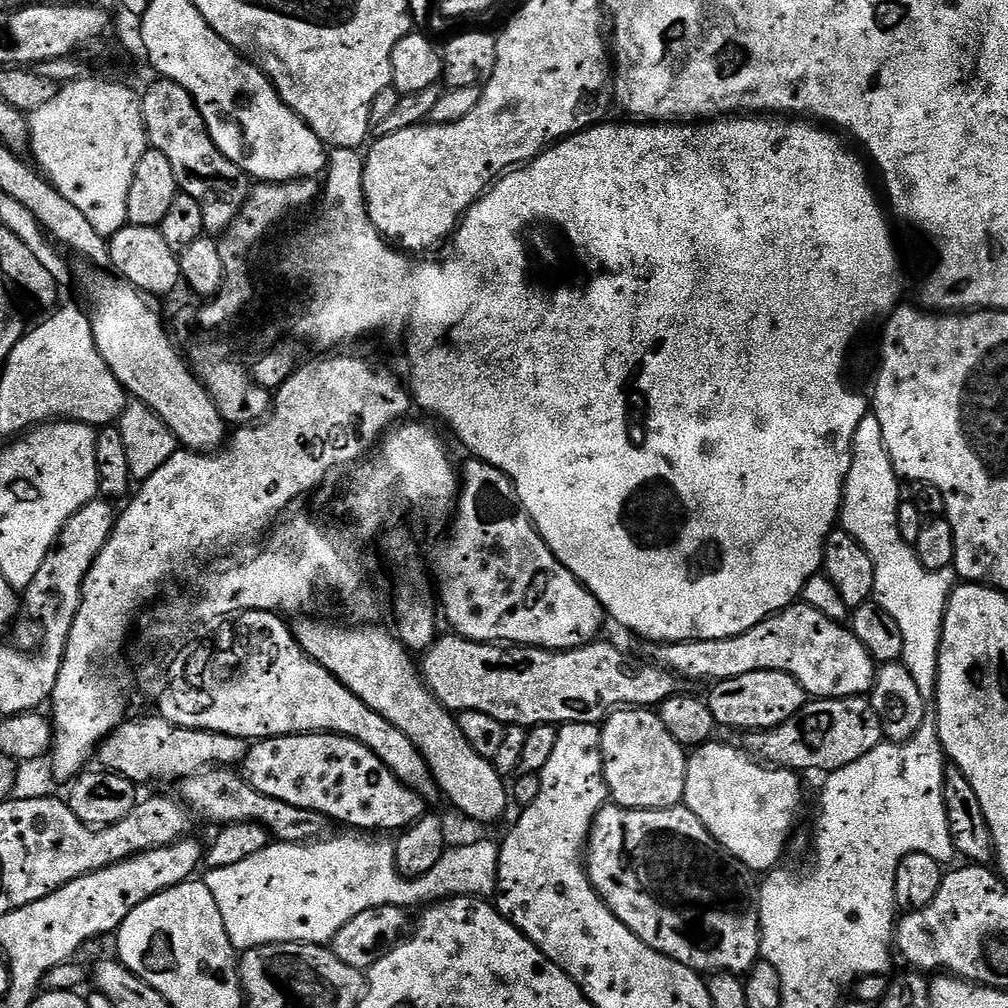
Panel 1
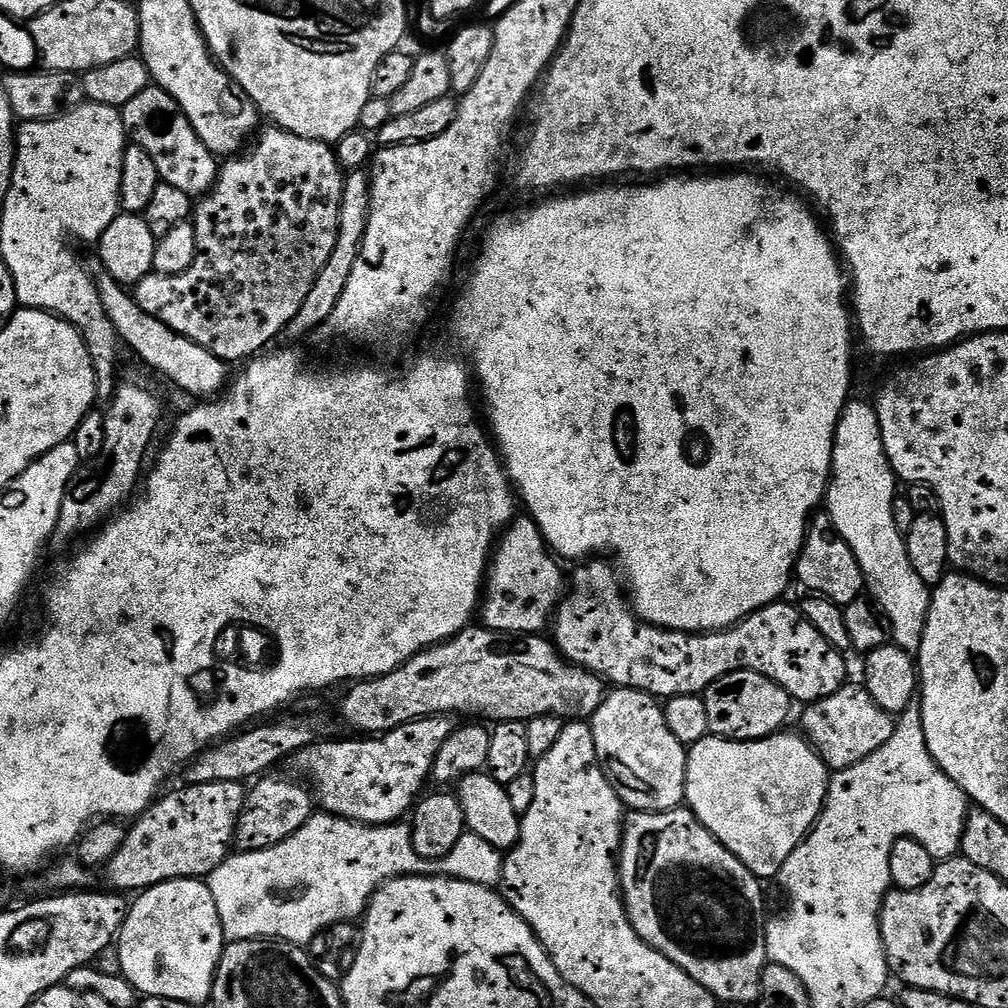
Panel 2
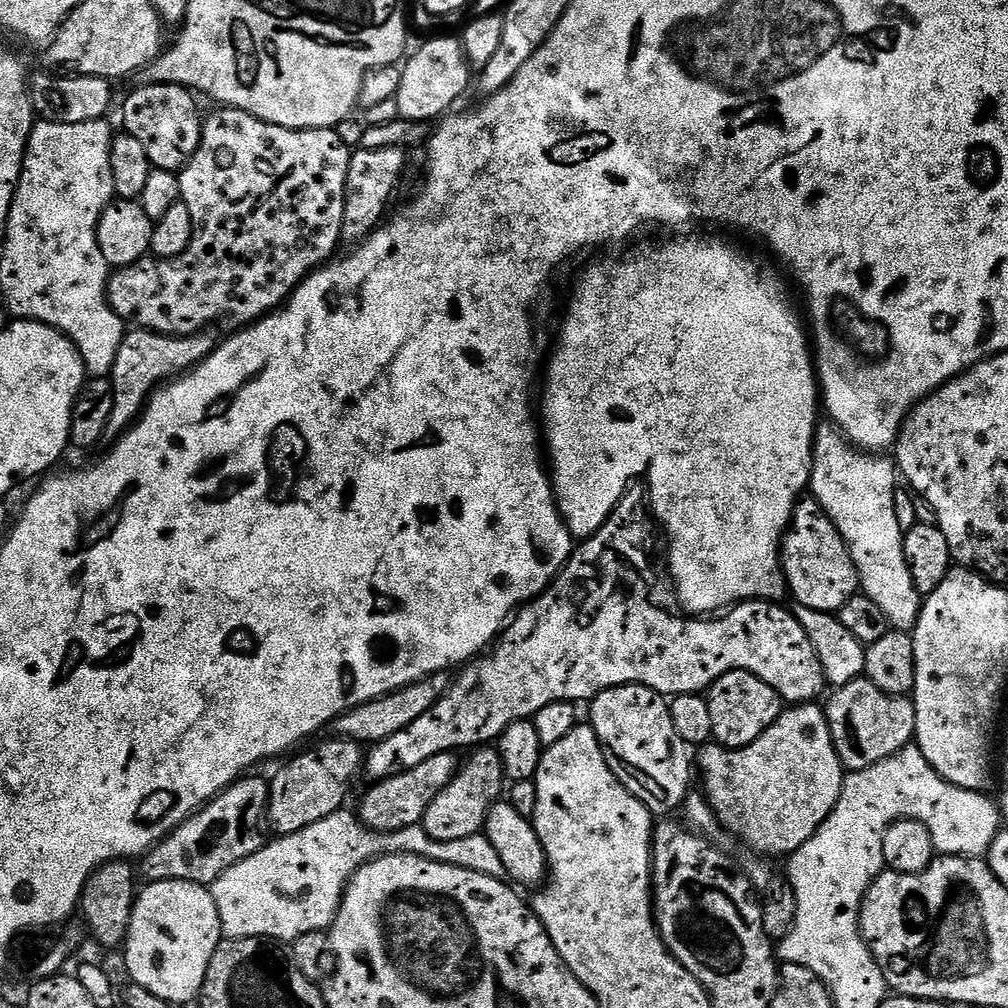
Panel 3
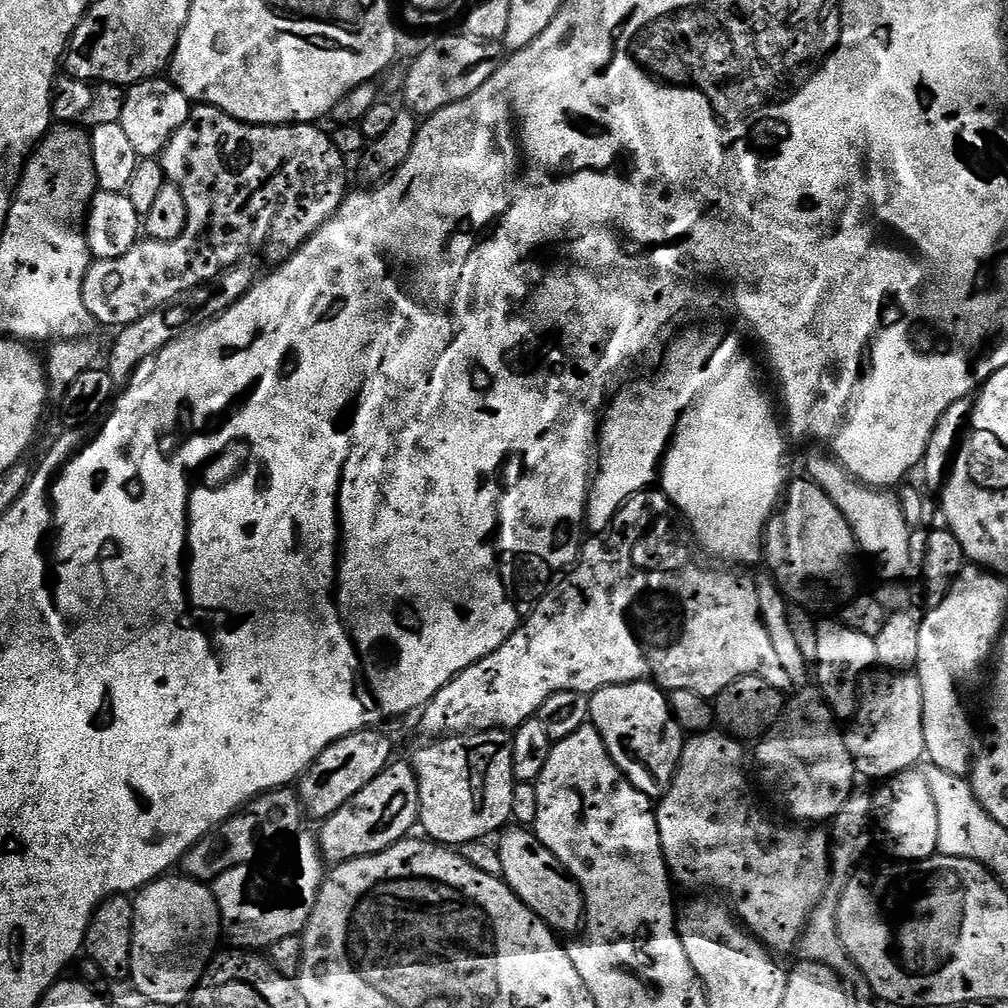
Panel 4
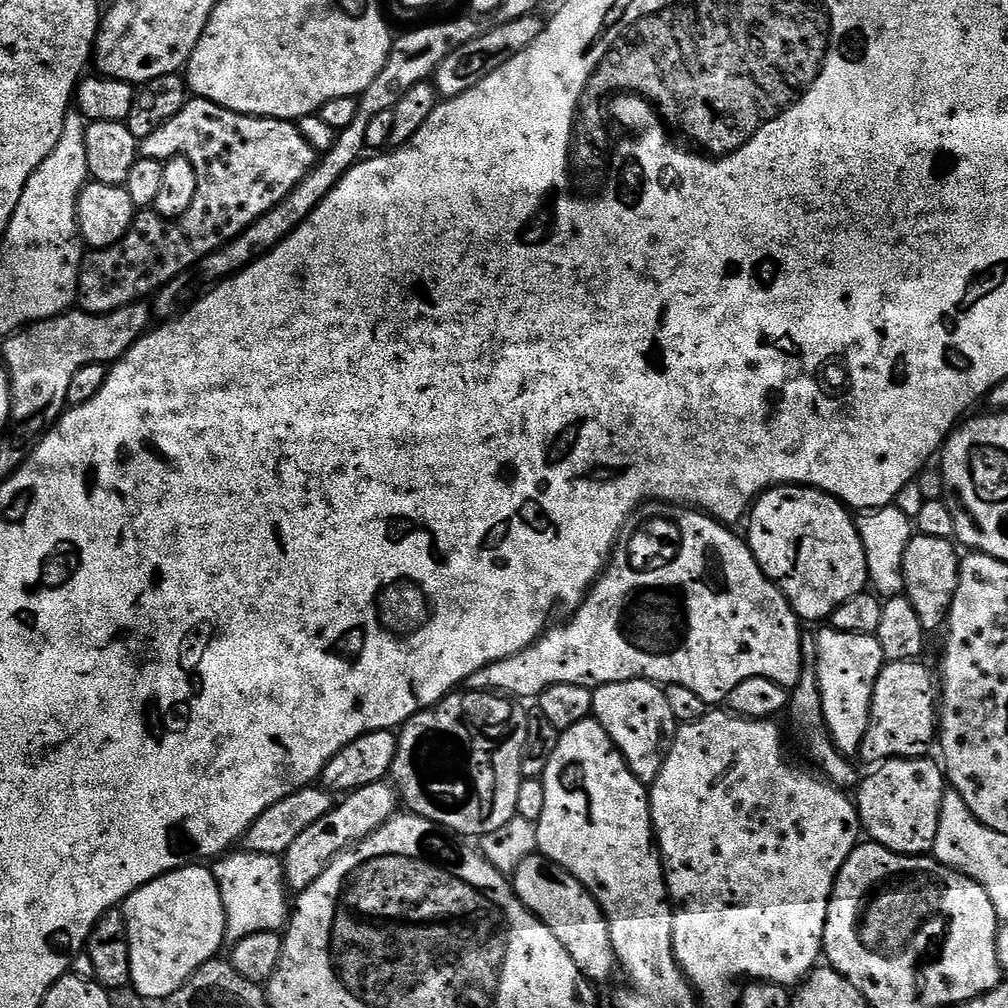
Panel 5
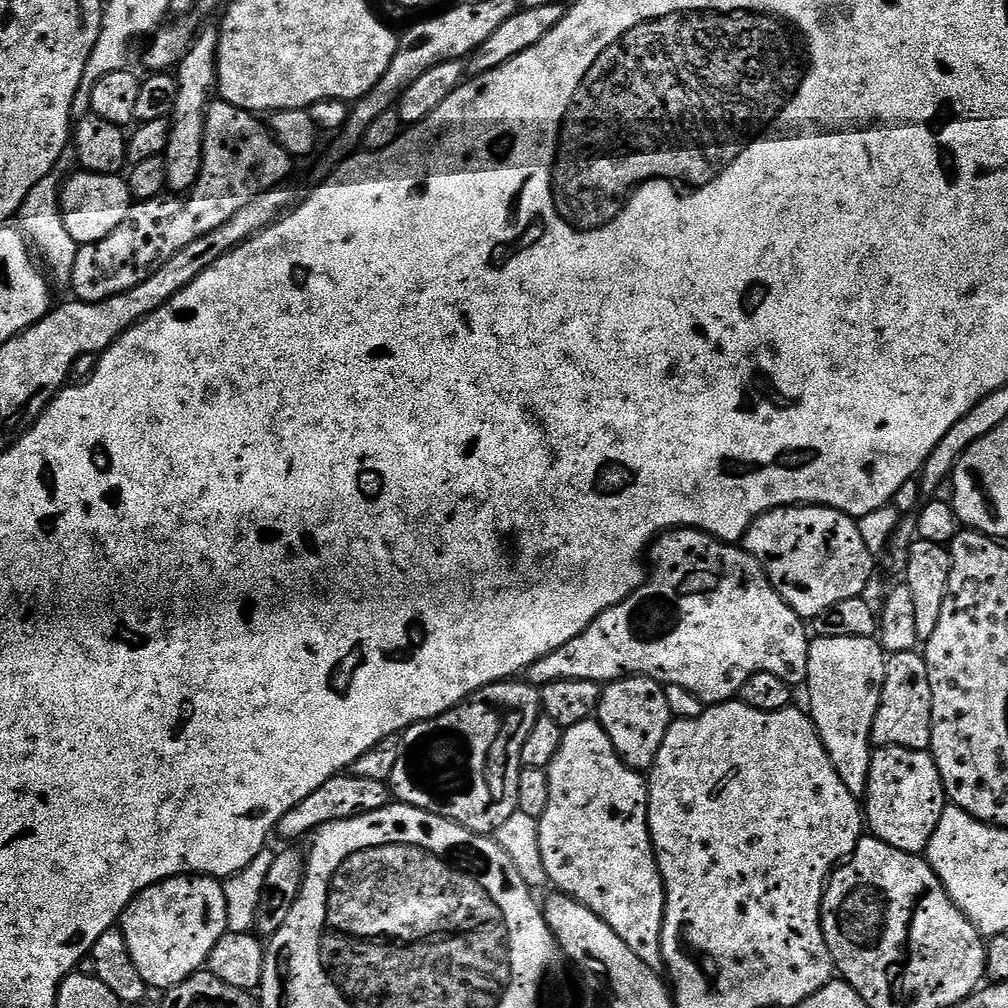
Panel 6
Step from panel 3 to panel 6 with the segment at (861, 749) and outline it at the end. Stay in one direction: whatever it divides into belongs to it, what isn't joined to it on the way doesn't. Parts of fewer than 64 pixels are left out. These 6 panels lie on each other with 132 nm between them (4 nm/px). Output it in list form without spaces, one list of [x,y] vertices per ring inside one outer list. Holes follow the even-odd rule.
[[[919,651],[893,652],[887,662],[878,714],[872,727],[873,745],[876,748],[902,746],[927,752],[932,746],[932,695],[924,657]]]

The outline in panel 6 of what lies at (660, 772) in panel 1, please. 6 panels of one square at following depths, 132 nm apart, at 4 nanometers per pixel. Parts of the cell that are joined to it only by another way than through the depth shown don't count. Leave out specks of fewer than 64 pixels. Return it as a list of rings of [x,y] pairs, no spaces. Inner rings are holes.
[[[626,676],[622,680],[611,681],[600,693],[598,722],[606,730],[620,759],[629,768],[651,769],[673,719],[670,706],[666,703],[664,685],[648,676]]]

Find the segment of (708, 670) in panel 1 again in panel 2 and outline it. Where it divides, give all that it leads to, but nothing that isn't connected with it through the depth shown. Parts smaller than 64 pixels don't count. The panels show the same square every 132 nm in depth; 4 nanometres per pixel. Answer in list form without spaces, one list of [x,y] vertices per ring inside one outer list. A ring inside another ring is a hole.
[[[588,558],[577,567],[581,568],[576,572],[576,589],[574,589],[573,592],[571,589],[571,591],[565,595],[564,599],[560,601],[560,606],[554,617],[554,623],[551,625],[550,632],[553,632],[551,635],[554,637],[554,643],[556,647],[560,649],[560,655],[563,656],[564,659],[569,660],[572,664],[578,665],[579,668],[585,668],[587,672],[592,672],[595,676],[600,677],[601,680],[607,682],[609,685],[622,688],[637,688],[639,692],[649,692],[651,696],[657,698],[667,698],[669,696],[694,696],[703,694],[703,692],[705,692],[705,690],[718,678],[722,678],[731,672],[741,672],[741,670],[745,668],[751,672],[762,674],[774,682],[778,682],[778,686],[782,686],[782,690],[786,690],[793,701],[800,703],[801,700],[801,705],[807,706],[816,700],[830,698],[830,694],[834,694],[838,689],[843,688],[846,681],[849,679],[848,668],[844,665],[843,658],[840,657],[843,656],[841,649],[830,646],[830,642],[826,642],[826,638],[822,638],[822,634],[818,634],[818,630],[814,630],[814,626],[810,626],[810,622],[807,618],[800,613],[799,607],[792,605],[791,608],[790,605],[784,604],[785,602],[767,604],[765,608],[759,608],[758,611],[749,614],[745,620],[740,621],[738,624],[733,624],[731,628],[726,628],[722,632],[710,632],[707,634],[673,632],[667,628],[657,628],[655,624],[646,624],[636,615],[635,611],[630,607],[630,600],[626,595],[626,588],[622,583],[622,576],[618,571],[617,565],[615,563],[612,563],[613,565],[607,564],[607,562],[612,563],[604,558]]]

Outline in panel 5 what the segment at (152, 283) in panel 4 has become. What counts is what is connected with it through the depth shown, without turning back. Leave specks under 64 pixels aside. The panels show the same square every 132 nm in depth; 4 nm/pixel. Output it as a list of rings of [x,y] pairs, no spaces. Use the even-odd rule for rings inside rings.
[[[199,98],[189,99],[166,126],[158,126],[142,144],[142,155],[146,158],[166,161],[173,156],[184,156],[188,159],[198,174],[194,202],[190,202],[190,210],[177,220],[162,218],[154,210],[141,211],[117,244],[89,251],[80,261],[76,287],[79,311],[110,314],[122,306],[155,297],[178,274],[202,262],[202,258],[278,206],[310,174],[318,159],[317,152],[302,138],[293,121],[238,114]]]

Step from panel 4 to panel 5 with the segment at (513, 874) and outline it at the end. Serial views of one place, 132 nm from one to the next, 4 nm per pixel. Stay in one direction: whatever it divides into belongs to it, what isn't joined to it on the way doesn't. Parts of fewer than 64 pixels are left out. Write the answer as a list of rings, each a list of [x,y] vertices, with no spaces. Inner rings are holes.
[[[542,855],[526,858],[522,866],[518,866],[510,883],[516,889],[515,899],[527,908],[531,915],[536,916],[562,942],[562,950],[574,958],[574,966],[582,975],[593,982],[608,980],[612,971],[617,971],[616,951],[612,949],[612,939],[608,929],[608,917],[593,896],[591,896],[562,866]]]

